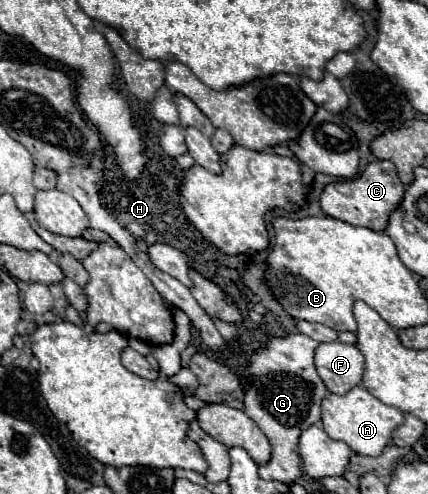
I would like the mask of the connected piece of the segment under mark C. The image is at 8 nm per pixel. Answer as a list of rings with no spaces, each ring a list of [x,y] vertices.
[[[374,161],[364,169],[360,177],[326,185],[320,201],[322,201],[322,211],[328,217],[346,221],[350,225],[368,227],[372,231],[384,231],[388,225],[388,217],[396,209],[396,205],[400,205],[402,195],[404,195],[404,185],[398,179],[392,161]]]

